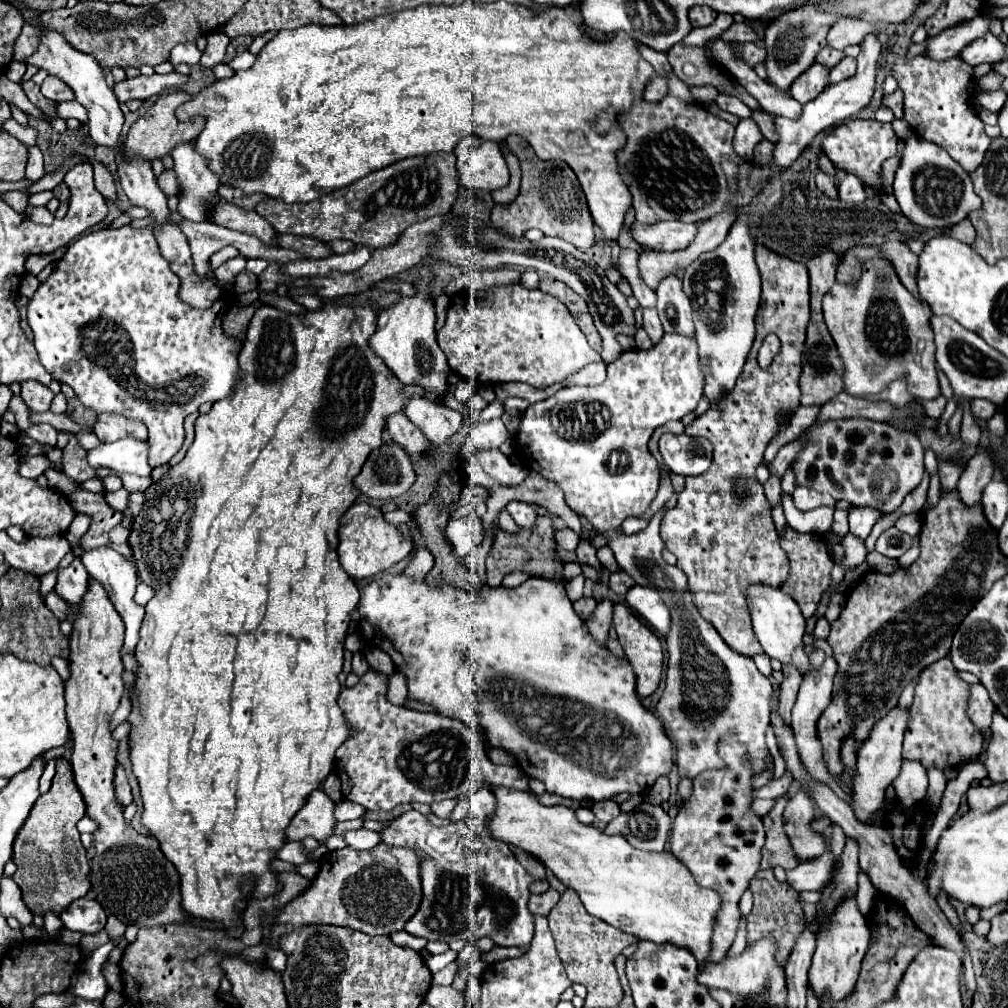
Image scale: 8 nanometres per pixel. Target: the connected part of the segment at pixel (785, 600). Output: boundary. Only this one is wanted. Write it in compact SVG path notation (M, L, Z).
M753 583L747 587L747 603L749 603L749 615L753 621L753 631L763 647L763 651L779 659L785 665L797 667L801 673L807 673L809 659L803 651L803 635L805 635L805 619L799 611L799 605L785 595L779 587L769 587L767 583Z

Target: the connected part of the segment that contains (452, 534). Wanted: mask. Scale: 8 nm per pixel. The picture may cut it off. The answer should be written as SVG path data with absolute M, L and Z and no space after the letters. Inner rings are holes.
M469 513L461 519L449 519L443 535L445 541L451 545L455 557L465 559L483 541L481 517L477 513Z

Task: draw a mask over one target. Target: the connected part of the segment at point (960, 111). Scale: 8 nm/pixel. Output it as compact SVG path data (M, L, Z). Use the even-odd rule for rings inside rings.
M921 53L913 59L907 59L907 55L899 57L891 67L891 75L897 79L899 89L905 95L903 117L911 129L923 139L941 145L967 173L975 171L983 163L991 139L985 135L983 121L975 115L969 103L971 95L967 89L973 81L973 67L961 57L935 61Z

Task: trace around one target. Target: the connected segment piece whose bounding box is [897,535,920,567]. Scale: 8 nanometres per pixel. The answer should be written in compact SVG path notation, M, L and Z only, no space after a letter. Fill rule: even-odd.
M919 535L913 537L913 545L911 548L905 552L897 561L900 567L907 567L914 563L919 557L920 547L919 547Z

